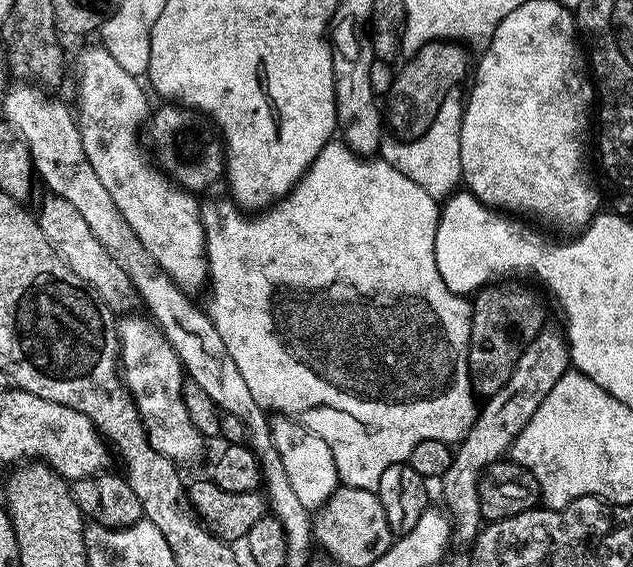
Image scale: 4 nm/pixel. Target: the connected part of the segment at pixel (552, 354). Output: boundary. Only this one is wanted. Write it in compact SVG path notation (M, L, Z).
M543 329L538 336L527 345L526 351L518 357L515 363L515 369L506 386L502 387L490 398L485 400L481 406L475 423L472 425L471 431L461 438L459 445L453 452L453 461L450 467L440 478L442 484L442 499L445 503L443 506L451 513L460 515L459 523L456 523L454 531L454 539L466 546L472 544L482 527L483 517L481 515L480 496L478 495L478 483L484 470L491 466L493 462L503 458L512 446L513 439L521 433L522 427L526 425L533 417L535 411L541 406L546 395L554 389L554 385L558 383L561 375L566 373L570 367L570 358L568 355L567 338L559 331L550 331Z

